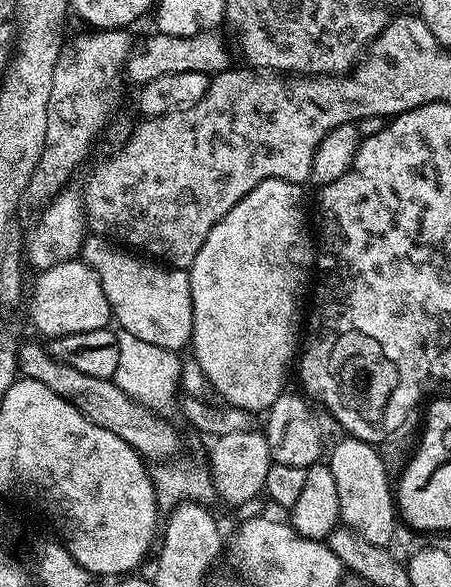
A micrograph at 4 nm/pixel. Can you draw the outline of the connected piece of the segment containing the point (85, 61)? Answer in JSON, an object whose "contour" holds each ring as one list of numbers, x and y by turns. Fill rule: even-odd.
{"contour":[[129,29,121,30,94,30,82,34,65,43,56,60,56,72,52,72,52,96,48,96,48,132,44,132,44,152,40,163,46,166,46,174,42,174,42,182,34,182,34,190,38,194,49,194,51,198,59,194,61,190,67,189,70,177,74,169,85,160,90,152,90,145,98,138,98,133,106,126,106,121,113,116,114,106,118,102,118,94,110,90,118,82,118,77,123,77,126,61,132,53,132,42,130,46]]}

